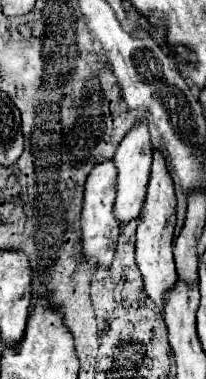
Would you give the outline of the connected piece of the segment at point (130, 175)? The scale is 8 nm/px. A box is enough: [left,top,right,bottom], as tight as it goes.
[114,120,152,226]

